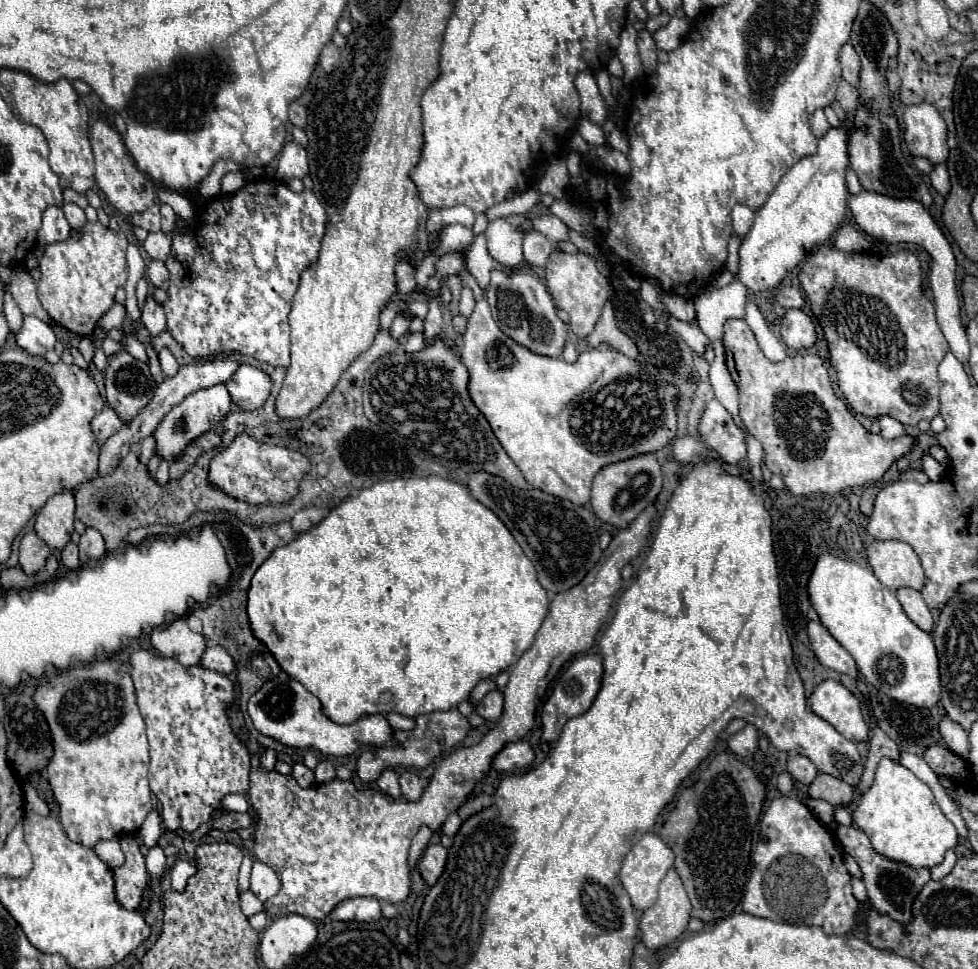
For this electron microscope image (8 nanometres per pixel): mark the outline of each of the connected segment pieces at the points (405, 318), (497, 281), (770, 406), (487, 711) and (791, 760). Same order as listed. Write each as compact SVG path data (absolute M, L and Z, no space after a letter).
M398 315L390 327L390 335L394 339L400 339L402 335L408 333L408 325L410 325L410 315Z
M492 271L492 281L488 287L488 303L492 309L492 317L498 327L516 343L524 345L526 349L546 355L546 357L560 357L564 343L566 343L566 325L556 315L556 305L550 299L550 293L542 281L538 281L528 271L518 273L502 273Z
M744 319L726 321L724 347L728 359L730 351L734 355L740 415L754 437L762 441L766 467L784 479L792 495L838 493L846 487L878 481L898 457L912 449L910 435L886 441L882 435L866 431L846 403L834 395L830 375L818 355L796 353L782 363L772 363L762 355Z
M496 689L486 693L486 697L478 703L476 713L486 721L498 721L498 717L502 715L502 693Z
M792 753L788 757L788 773L796 781L800 781L804 785L810 785L814 781L814 777L818 775L818 769L816 769L816 765L808 757L804 757L800 753Z

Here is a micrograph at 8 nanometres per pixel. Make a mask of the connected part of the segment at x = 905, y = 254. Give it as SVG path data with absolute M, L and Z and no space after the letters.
M820 245L806 257L798 279L814 317L824 329L830 365L836 369L838 387L848 407L866 417L890 415L908 427L918 425L920 419L932 421L940 413L936 369L948 353L948 341L936 323L934 303L922 289L922 267L916 255L906 249L886 257L880 253L844 253L834 245Z

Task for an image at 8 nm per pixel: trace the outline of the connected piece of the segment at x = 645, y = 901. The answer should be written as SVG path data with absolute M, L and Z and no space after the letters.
M646 833L642 835L642 839L630 849L630 853L626 855L624 863L622 863L622 871L620 871L620 881L624 885L624 889L628 891L634 909L636 911L644 911L648 907L654 905L656 901L656 893L658 893L658 885L664 879L666 871L674 865L674 851L656 835L656 833Z

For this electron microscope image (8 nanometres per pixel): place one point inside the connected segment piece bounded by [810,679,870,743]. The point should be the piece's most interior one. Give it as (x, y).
(831, 700)

